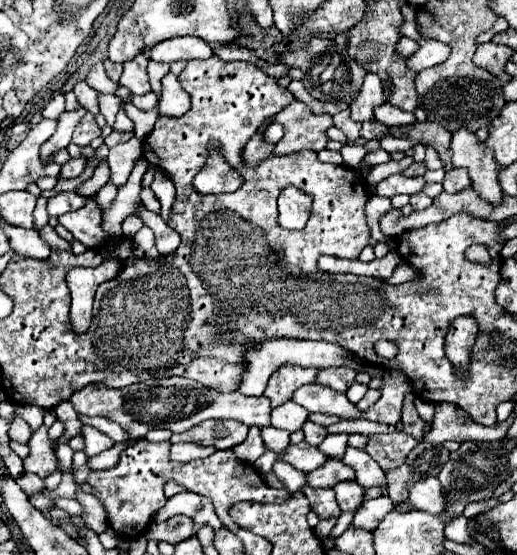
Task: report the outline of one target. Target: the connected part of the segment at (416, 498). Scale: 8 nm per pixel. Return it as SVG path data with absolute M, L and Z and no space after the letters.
M429 476L417 482L409 484L409 496L405 498L405 504L413 506L415 510L425 510L431 514L443 512L445 510L445 498L443 490L437 478Z

